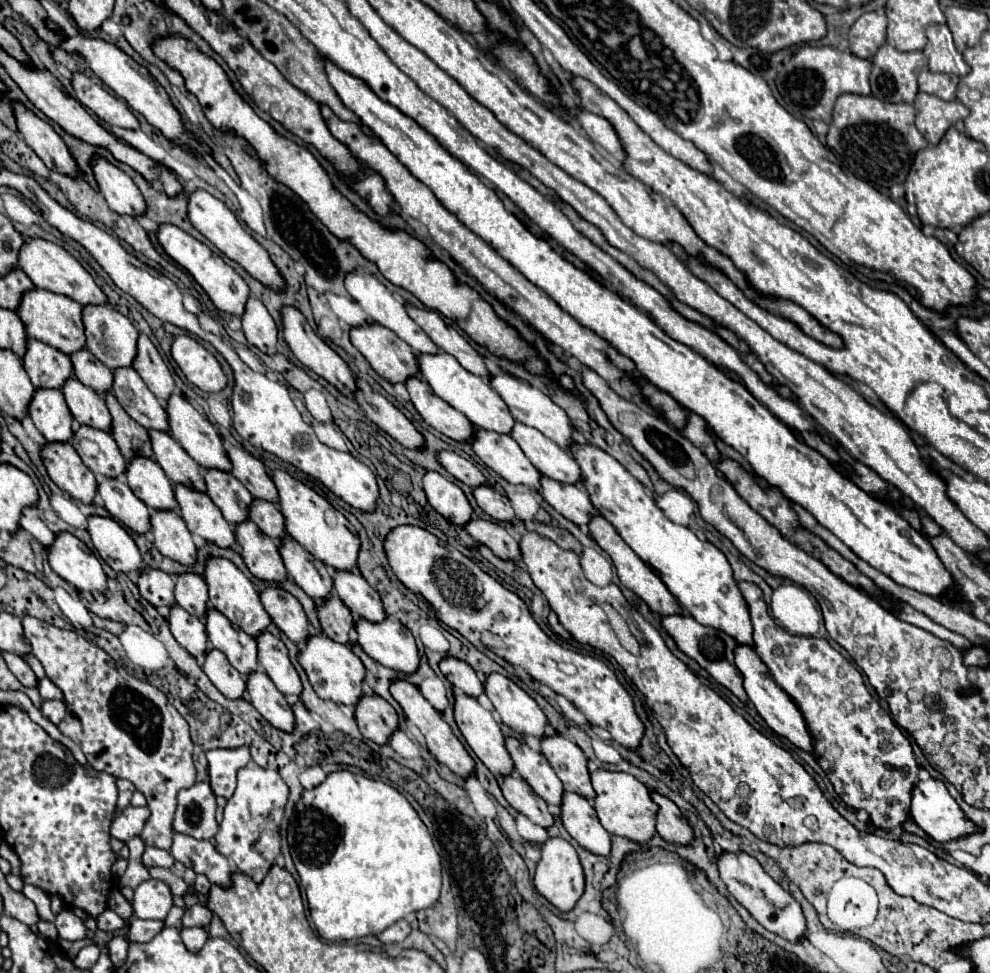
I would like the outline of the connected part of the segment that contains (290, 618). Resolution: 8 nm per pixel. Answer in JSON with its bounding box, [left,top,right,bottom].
[259,586,309,644]

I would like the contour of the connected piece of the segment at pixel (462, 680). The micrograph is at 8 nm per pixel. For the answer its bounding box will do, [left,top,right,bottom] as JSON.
[439,656,483,698]

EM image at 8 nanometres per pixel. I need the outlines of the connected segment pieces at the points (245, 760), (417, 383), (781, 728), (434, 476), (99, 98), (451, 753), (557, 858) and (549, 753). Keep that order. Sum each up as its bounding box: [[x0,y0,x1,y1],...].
[[207,746,251,798],[407,378,475,442],[735,646,813,752],[423,472,473,526],[71,72,139,130],[389,680,475,778],[533,838,585,912],[541,734,593,798]]

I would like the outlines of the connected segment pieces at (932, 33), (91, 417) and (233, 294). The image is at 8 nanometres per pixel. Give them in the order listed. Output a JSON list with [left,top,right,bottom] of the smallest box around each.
[[925,24,969,76],[61,378,111,430],[157,224,249,316]]

